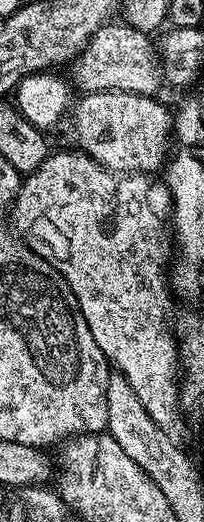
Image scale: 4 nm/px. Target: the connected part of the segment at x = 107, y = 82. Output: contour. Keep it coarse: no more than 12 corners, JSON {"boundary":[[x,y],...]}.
{"boundary":[[125,22],[104,25],[72,60],[84,94],[155,97],[155,43]]}

